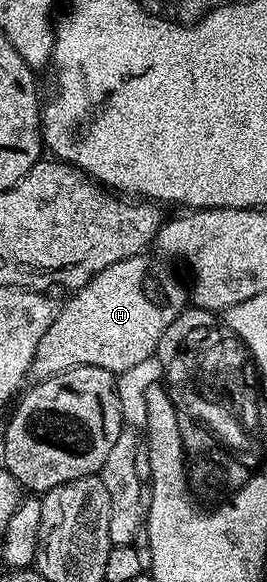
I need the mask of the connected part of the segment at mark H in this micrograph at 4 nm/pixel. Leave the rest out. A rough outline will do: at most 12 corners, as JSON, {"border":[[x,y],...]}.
{"border":[[149,255],[111,263],[35,347],[29,377],[154,356],[187,289]]}

